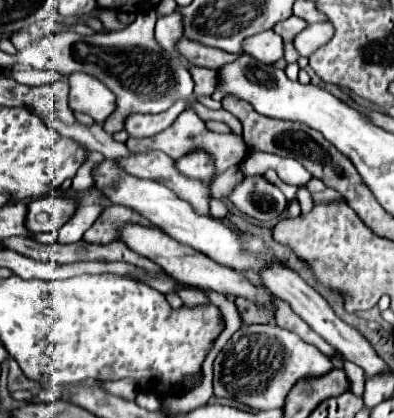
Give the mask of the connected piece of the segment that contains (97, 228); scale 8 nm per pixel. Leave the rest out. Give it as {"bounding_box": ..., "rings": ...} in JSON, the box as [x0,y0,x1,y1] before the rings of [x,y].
{"bounding_box":[84,206,156,244],"rings":[[[108,206],[98,216],[98,220],[86,230],[84,242],[108,244],[108,242],[120,240],[120,230],[126,224],[142,224],[148,228],[156,228],[152,226],[152,222],[144,222],[144,218],[140,218],[134,210],[128,210],[126,206]]]}

